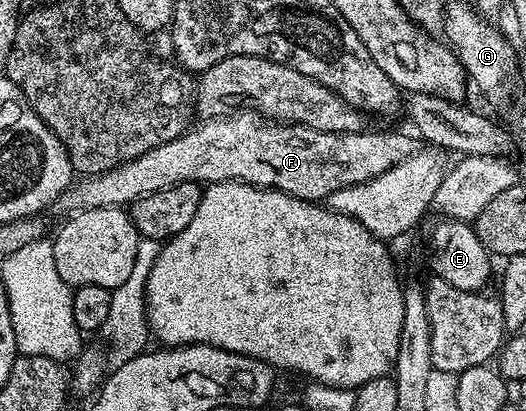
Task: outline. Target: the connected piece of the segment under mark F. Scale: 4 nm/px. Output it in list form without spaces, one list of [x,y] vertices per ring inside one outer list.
[[[249,111],[231,113],[228,117],[206,119],[198,124],[187,129],[185,133],[181,133],[176,139],[172,139],[136,159],[126,161],[114,169],[83,176],[77,184],[58,196],[57,208],[62,208],[66,215],[70,215],[84,209],[126,207],[150,193],[163,193],[165,189],[171,189],[173,185],[179,185],[185,181],[199,183],[243,181],[249,185],[258,185],[261,189],[278,189],[281,193],[287,193],[305,201],[322,203],[336,191],[353,185],[363,185],[364,182],[371,181],[374,177],[384,175],[386,171],[396,167],[401,161],[408,159],[420,149],[419,142],[409,132],[407,132],[408,134],[370,133],[371,131],[325,133],[310,129],[307,125],[287,125],[276,121],[267,121],[259,117],[258,114]]]

